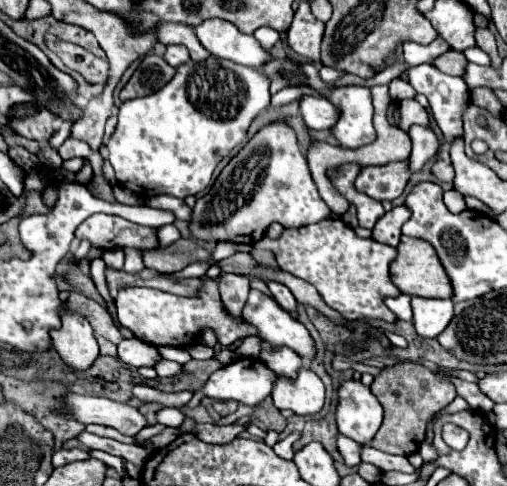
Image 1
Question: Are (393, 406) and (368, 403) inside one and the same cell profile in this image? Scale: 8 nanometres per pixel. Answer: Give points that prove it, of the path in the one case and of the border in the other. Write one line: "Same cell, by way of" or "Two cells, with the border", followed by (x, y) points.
Two cells, with the border (369, 445), (383, 422), (382, 405), (378, 402), (378, 398), (372, 394), (370, 387)

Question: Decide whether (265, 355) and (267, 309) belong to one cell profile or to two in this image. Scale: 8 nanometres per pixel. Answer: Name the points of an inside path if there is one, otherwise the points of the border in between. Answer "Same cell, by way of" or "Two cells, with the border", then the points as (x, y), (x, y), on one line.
Two cells, with the border (262, 341), (269, 342), (272, 346), (287, 346), (291, 348), (303, 358), (305, 365)

